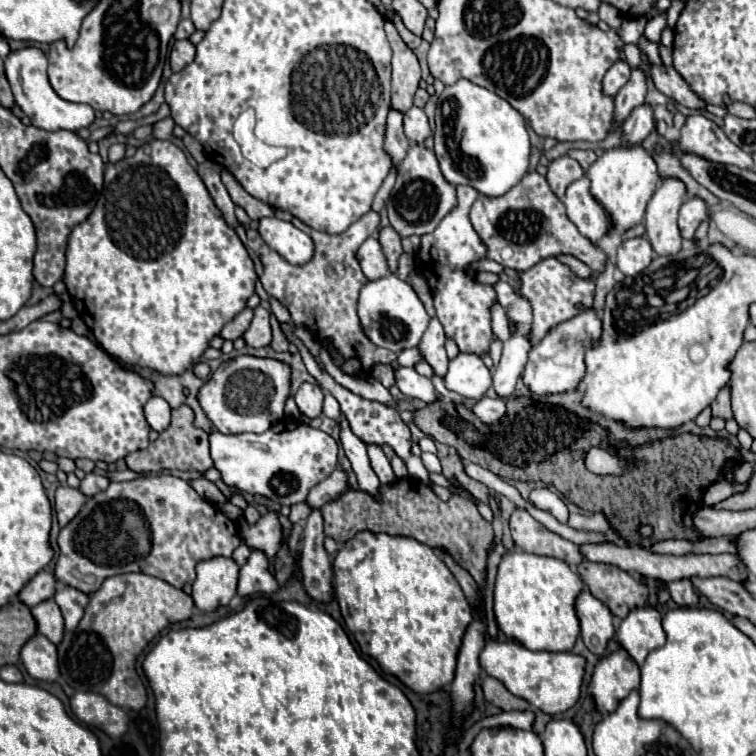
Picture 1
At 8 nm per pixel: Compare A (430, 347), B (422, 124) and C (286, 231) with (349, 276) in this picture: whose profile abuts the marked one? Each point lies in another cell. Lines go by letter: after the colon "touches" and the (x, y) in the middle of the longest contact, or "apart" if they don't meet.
A: apart
B: apart
C: touches (284, 257)

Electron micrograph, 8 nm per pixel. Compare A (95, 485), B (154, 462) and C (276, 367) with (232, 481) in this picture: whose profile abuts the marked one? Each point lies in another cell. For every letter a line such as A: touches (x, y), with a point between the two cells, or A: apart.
A: apart
B: touches (209, 449)
C: touches (246, 432)

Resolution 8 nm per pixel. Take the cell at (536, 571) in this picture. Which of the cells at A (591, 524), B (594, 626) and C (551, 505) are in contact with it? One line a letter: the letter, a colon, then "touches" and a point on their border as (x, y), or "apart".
A: apart
B: touches (575, 612)
C: apart

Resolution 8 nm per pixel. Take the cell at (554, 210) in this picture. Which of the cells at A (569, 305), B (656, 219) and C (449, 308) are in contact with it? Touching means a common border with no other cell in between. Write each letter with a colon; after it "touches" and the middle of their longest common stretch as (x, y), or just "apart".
A: touches (539, 261)
B: apart
C: touches (472, 224)

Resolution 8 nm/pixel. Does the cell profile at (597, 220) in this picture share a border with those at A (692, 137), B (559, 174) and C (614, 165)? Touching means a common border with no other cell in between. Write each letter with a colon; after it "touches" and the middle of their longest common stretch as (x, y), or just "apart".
A: apart
B: touches (570, 184)
C: touches (598, 203)

